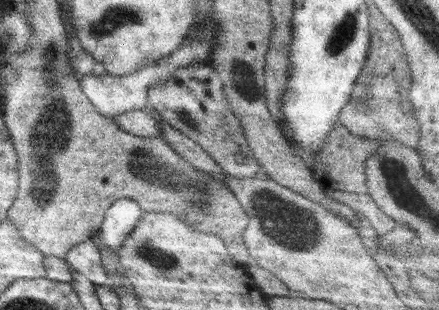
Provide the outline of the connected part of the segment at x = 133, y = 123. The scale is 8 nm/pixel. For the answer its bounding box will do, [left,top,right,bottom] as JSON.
[112,110,163,137]

